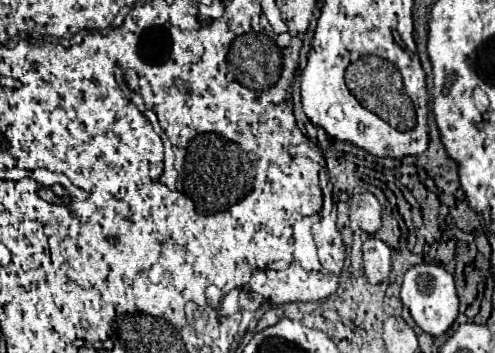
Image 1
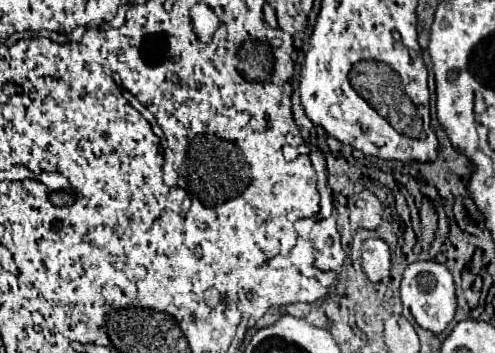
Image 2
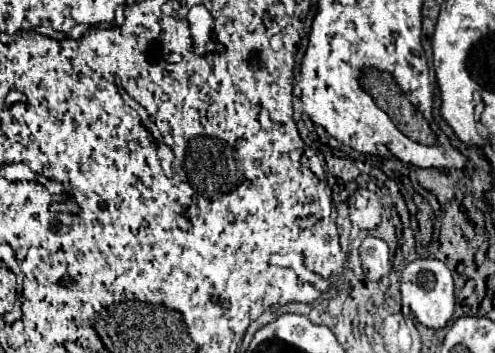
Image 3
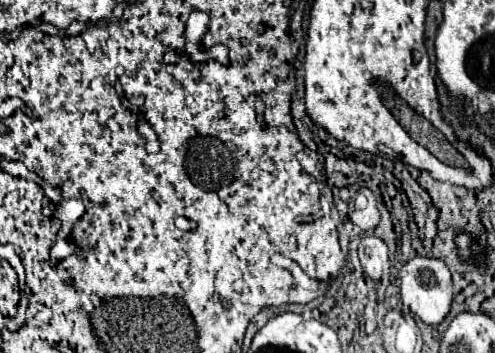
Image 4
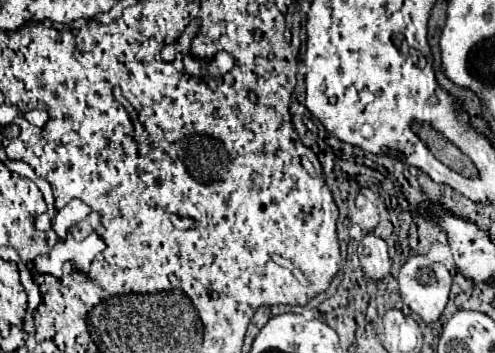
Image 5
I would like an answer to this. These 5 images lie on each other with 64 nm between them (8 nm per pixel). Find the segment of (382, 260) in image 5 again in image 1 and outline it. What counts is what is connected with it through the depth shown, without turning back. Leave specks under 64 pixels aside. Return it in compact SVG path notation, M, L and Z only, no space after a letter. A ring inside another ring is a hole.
M368 238L362 246L364 252L364 272L370 284L380 284L384 278L390 274L390 248L378 240L378 238Z

